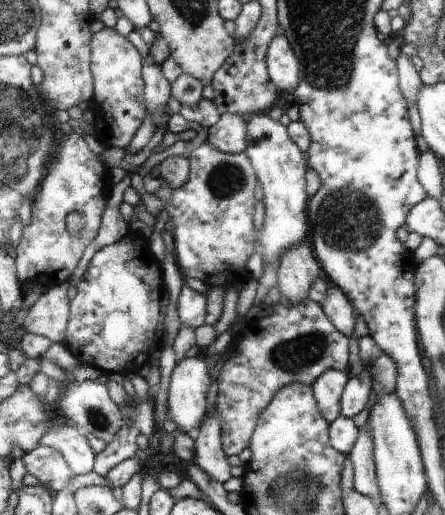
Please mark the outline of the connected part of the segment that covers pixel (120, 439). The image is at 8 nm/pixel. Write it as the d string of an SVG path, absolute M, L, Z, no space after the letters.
M126 422L125 426L114 435L114 439L106 444L103 451L96 454L93 471L106 478L112 467L125 459L136 458L138 444L136 444L140 430L133 422Z

